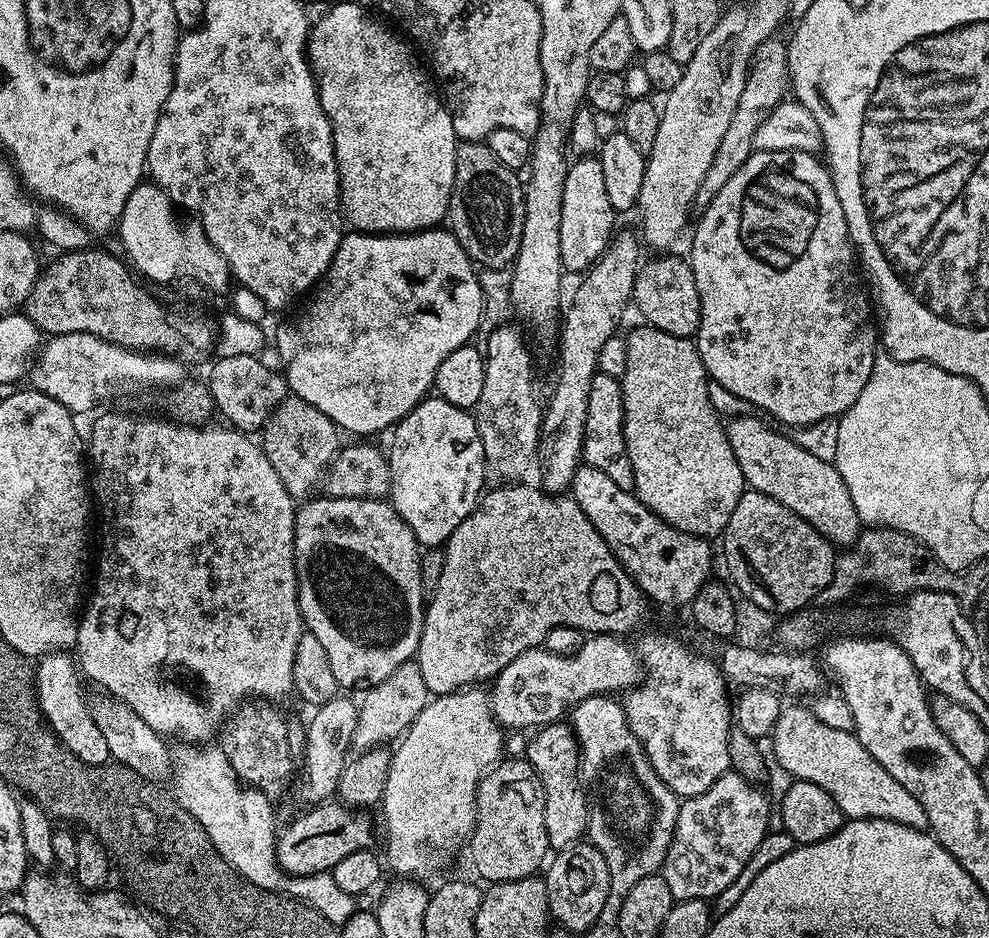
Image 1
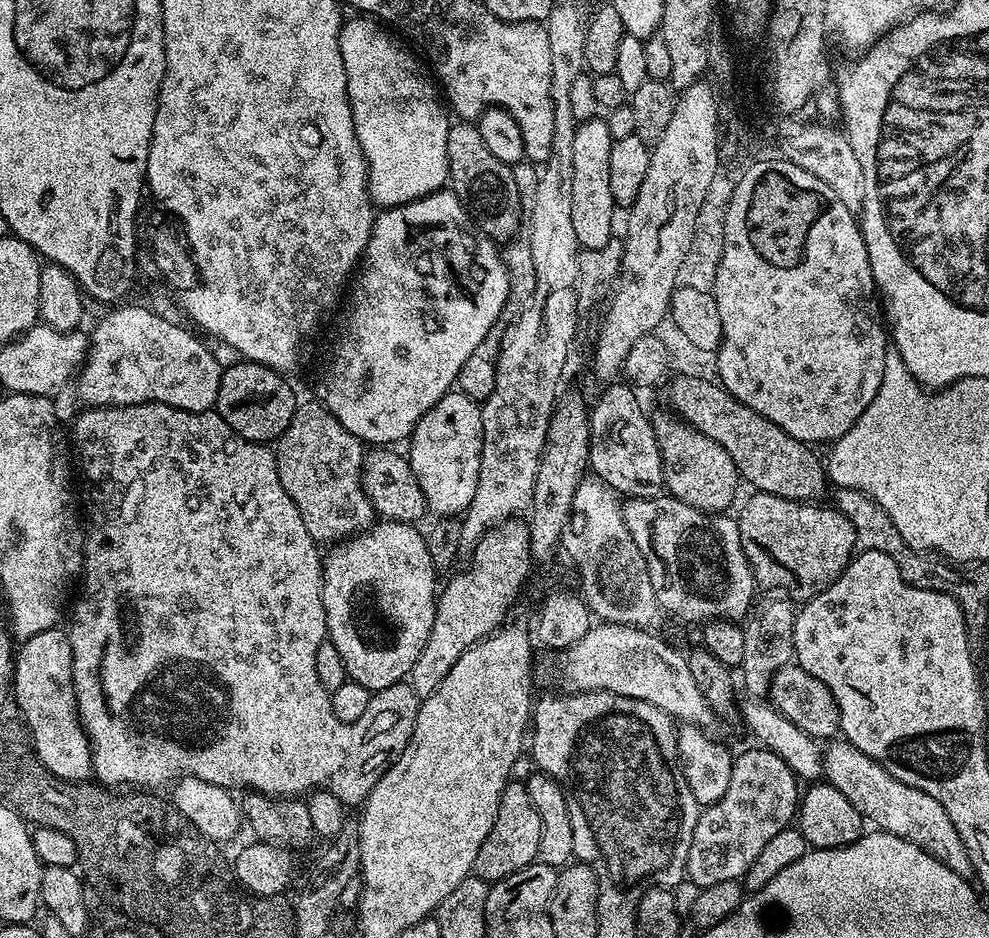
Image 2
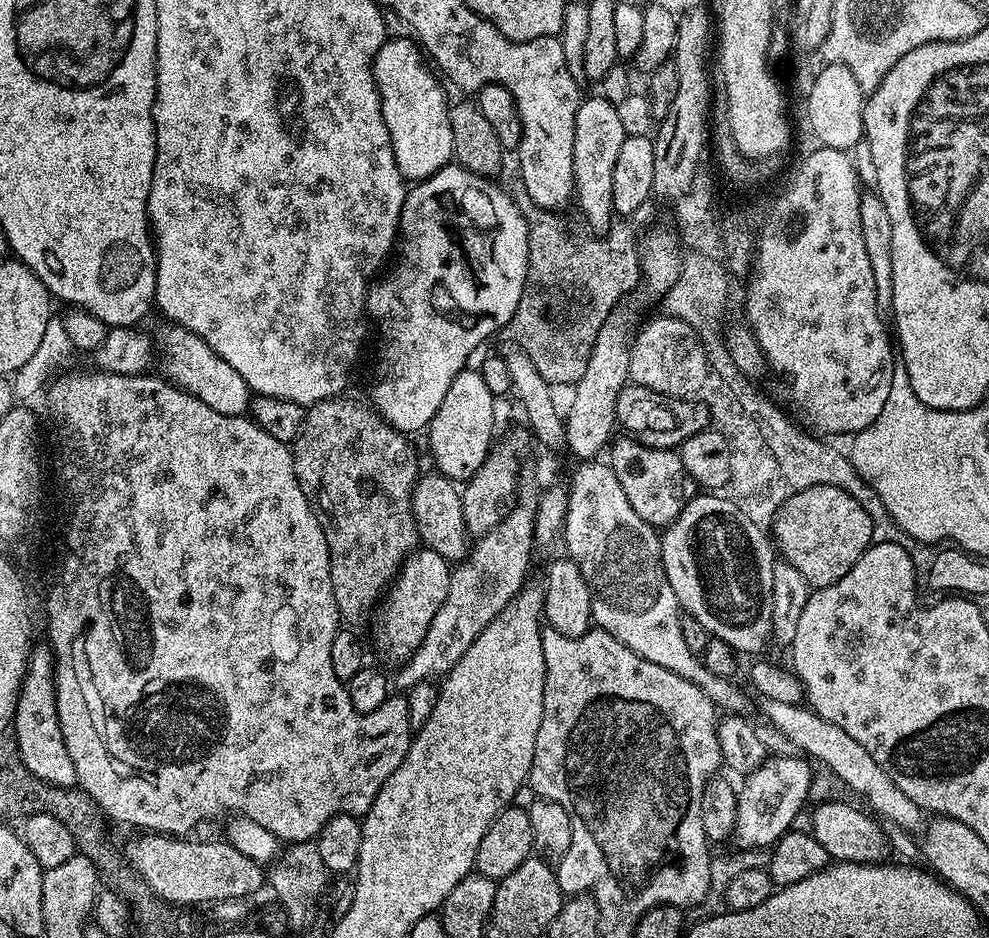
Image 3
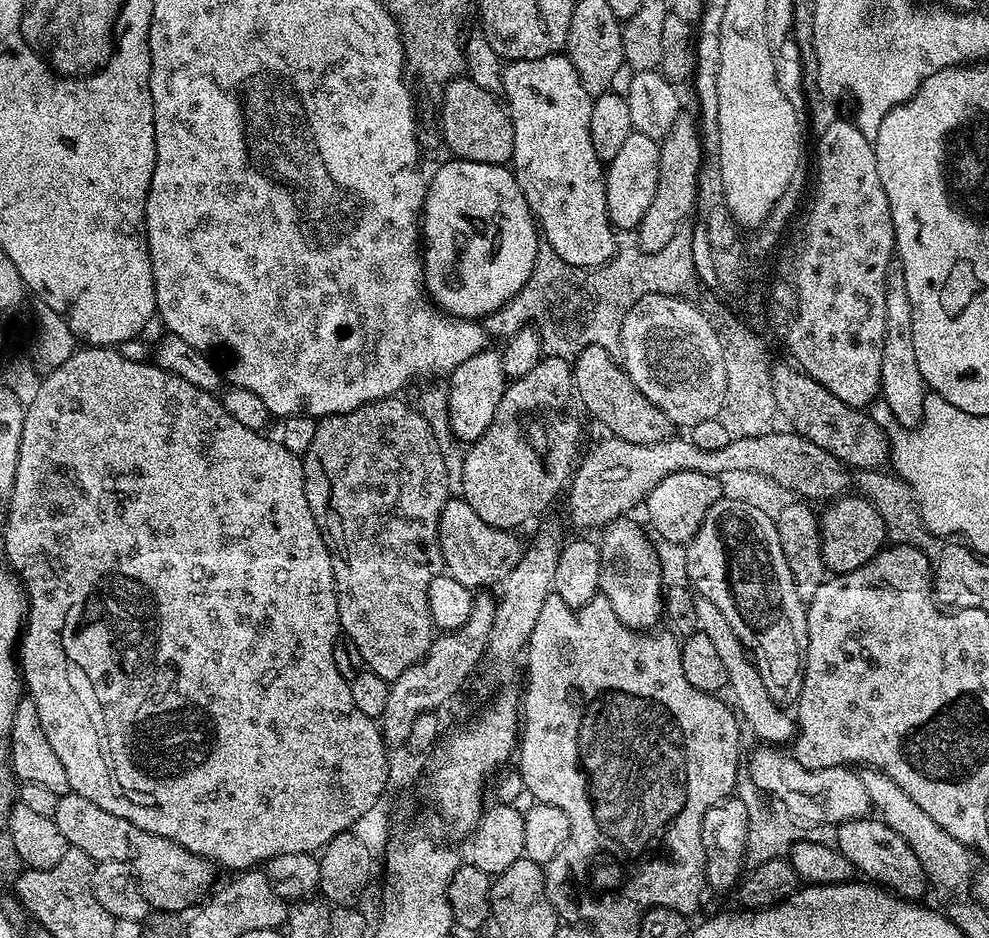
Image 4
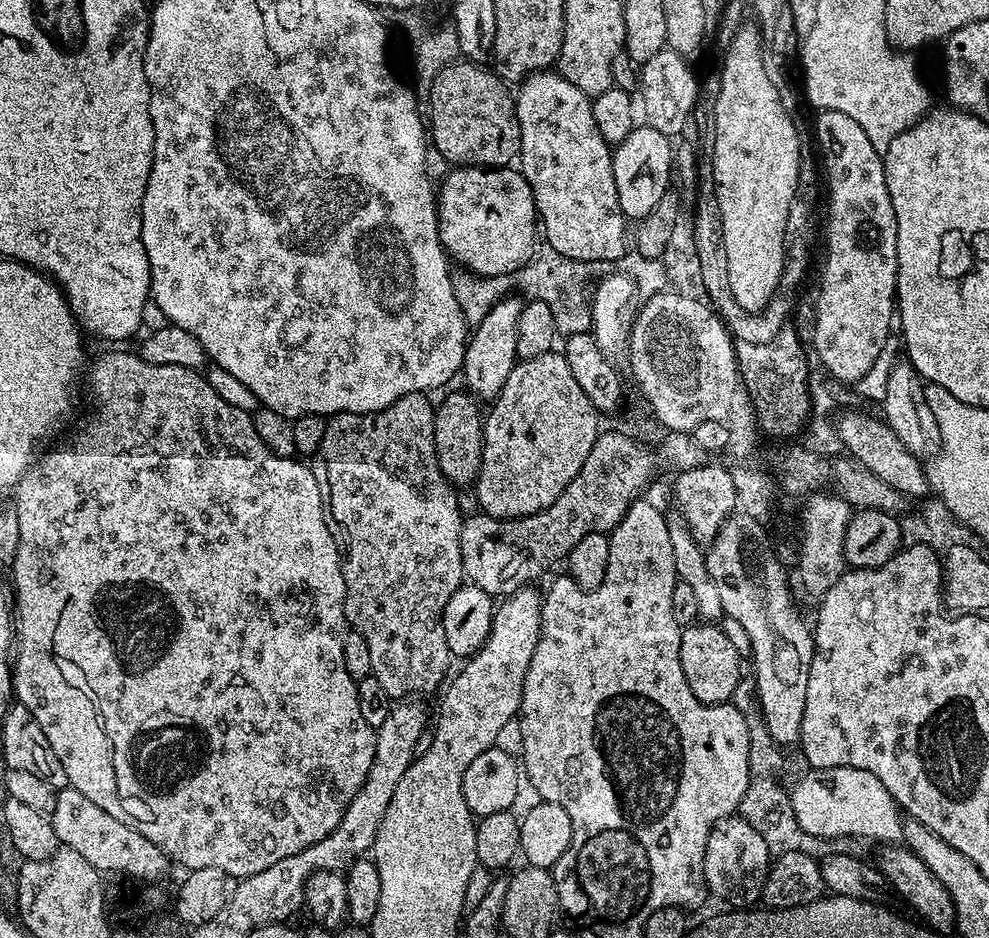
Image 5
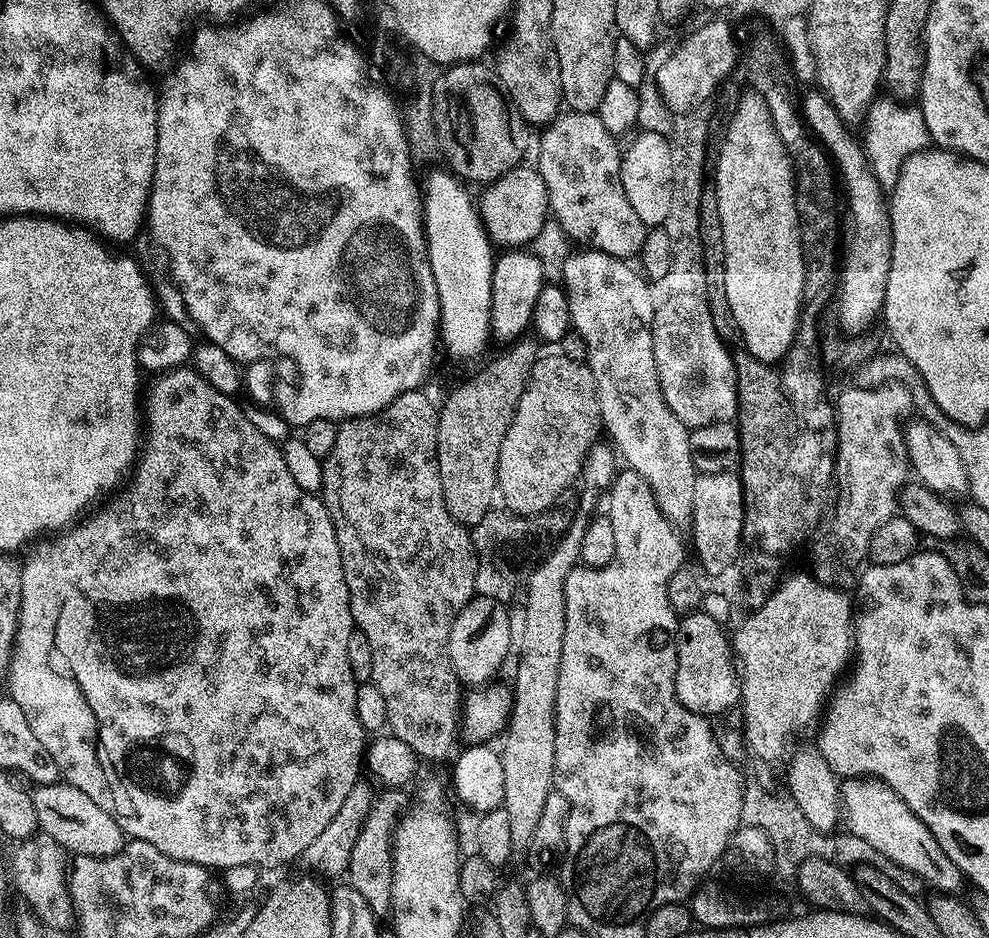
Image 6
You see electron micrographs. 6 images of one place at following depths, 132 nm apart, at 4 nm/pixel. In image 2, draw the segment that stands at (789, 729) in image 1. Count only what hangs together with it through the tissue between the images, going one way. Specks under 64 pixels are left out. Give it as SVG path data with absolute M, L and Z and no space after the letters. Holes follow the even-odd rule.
M843 738L827 746L829 748L825 747L822 752L823 779L842 790L842 794L846 794L846 798L854 802L854 806L869 825L875 826L879 831L894 834L906 842L914 842L914 846L926 850L926 854L950 866L950 870L962 877L973 875L966 846L962 846L962 838L958 830L954 830L950 814L946 814L942 802L930 798L930 794L914 786L906 786L906 782L898 782L894 774L890 774L882 765L874 762L874 758L862 754L862 750L858 750Z

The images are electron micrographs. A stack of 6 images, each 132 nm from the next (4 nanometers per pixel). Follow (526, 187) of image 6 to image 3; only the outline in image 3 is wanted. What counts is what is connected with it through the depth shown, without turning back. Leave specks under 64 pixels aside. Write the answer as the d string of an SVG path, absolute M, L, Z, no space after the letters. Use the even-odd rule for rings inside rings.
M455 162L448 163L430 178L413 183L408 188L408 196L404 200L400 215L396 265L392 269L389 267L368 289L366 312L371 319L372 316L376 319L376 324L380 327L381 340L380 377L377 378L376 385L372 388L370 404L375 412L398 432L405 434L423 433L427 429L434 414L438 414L438 406L442 406L442 398L446 398L446 390L450 390L450 382L454 382L456 375L469 367L468 359L475 354L476 347L486 343L495 332L497 335L503 330L510 322L510 318L514 318L514 310L518 310L518 298L522 298L522 290L528 273L528 227L524 215L518 210L515 202L508 197L507 191L499 183L496 183L497 185L492 183L496 182L493 182L489 177L474 174Z

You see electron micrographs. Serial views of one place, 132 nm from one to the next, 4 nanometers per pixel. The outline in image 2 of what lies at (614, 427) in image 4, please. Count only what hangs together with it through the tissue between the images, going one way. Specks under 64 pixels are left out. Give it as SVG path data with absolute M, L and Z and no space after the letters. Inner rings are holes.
M676 374L667 384L667 407L685 424L706 434L706 438L714 438L714 442L730 454L737 473L743 479L745 476L755 491L769 492L778 498L816 502L830 488L825 465L821 457L819 460L812 453L815 451L809 445L798 438L790 438L790 434L774 426L770 418L762 418L762 414L750 410L750 406L738 402L738 398L734 398L720 383Z

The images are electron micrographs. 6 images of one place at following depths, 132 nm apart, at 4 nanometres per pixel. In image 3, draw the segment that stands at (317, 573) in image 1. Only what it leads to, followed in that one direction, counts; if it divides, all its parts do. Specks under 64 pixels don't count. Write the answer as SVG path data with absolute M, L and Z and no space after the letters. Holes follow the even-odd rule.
M425 547L413 552L396 573L386 599L379 605L375 617L377 646L388 648L389 654L397 662L413 656L422 638L426 638L426 630L430 630L430 622L434 622L434 614L438 614L438 606L446 602L446 590L450 590L451 577L452 568L449 561L442 558L442 554Z

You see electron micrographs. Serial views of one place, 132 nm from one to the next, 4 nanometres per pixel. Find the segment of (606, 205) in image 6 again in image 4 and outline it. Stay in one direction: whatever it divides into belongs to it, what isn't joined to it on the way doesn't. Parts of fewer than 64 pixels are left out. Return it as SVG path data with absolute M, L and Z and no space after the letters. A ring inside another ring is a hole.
M564 54L513 60L504 64L502 96L518 141L518 150L512 154L510 167L516 173L518 186L530 206L543 239L552 247L554 254L562 258L562 262L570 262L570 266L601 268L618 251L617 233L608 220L606 210L606 168L594 150L594 142L590 142L593 97L582 90L582 82L578 82L578 70L574 70Z

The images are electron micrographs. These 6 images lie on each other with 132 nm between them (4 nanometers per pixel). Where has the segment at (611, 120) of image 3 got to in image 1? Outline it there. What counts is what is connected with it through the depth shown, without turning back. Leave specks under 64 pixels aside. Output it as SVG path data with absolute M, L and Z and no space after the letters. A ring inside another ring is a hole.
M595 155L573 159L569 163L566 182L562 186L562 262L569 273L583 274L600 259L612 240L614 229L617 227L616 220L618 220L618 214L610 206L610 198L606 194L602 162Z

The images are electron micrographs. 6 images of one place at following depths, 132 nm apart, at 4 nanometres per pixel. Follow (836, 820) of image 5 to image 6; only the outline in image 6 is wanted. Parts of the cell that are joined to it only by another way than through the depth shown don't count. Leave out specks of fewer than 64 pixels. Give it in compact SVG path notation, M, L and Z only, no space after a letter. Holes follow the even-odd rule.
M857 776L845 779L839 787L840 811L843 823L848 823L847 835L856 836L862 842L870 842L874 850L886 854L890 862L898 862L898 866L910 870L937 893L956 894L961 891L962 874L958 866L946 858L942 846L938 846L938 838L930 834L918 814L914 814L914 810L910 810L910 806L906 806L906 802L902 802L894 790L890 790L890 786L875 778Z

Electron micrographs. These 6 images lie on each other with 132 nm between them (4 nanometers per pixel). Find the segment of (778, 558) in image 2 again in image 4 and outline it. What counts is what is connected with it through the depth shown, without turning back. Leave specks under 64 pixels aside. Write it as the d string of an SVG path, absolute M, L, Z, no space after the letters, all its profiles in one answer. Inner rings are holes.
M845 494L829 503L823 513L819 513L820 549L824 567L829 573L839 574L858 570L870 558L879 554L888 540L888 531L882 522L882 514L874 510L869 500L859 494Z

